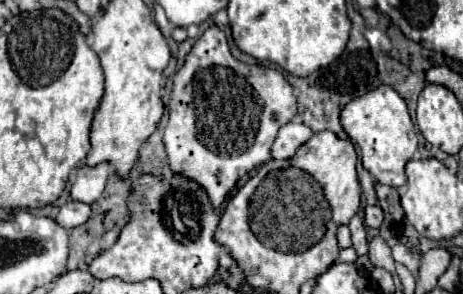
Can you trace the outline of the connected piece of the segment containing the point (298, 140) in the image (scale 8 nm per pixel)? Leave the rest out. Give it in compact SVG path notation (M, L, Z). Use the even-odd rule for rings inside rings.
M292 120L290 124L280 128L278 138L274 140L274 146L272 146L272 158L276 160L292 158L296 150L312 138L312 134L314 132L306 124L302 124L300 120Z

